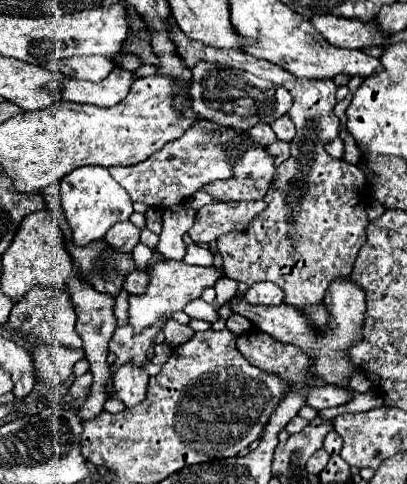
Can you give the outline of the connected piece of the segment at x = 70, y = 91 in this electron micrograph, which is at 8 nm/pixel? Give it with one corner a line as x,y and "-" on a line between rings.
115,67
115,71
111,71
111,75
99,83
65,79
59,83
51,83
49,87
53,91
59,87
57,99
65,99
73,103
91,103
97,107
113,107
127,95
133,81
135,81
133,71

